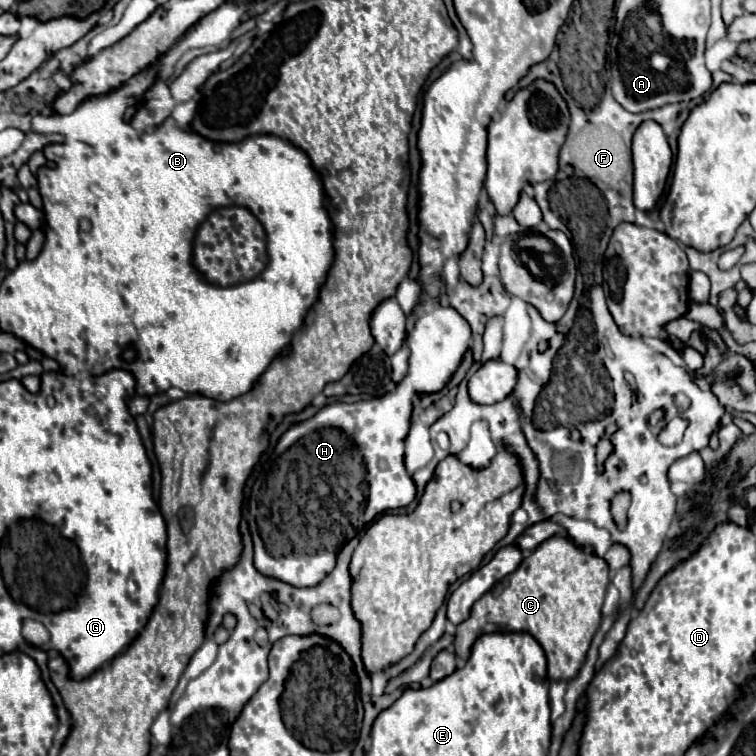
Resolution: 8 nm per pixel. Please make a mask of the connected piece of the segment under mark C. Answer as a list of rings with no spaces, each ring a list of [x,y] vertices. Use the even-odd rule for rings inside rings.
[[[559,535],[551,537],[545,543],[541,543],[537,549],[533,549],[531,555],[527,555],[523,559],[521,567],[507,577],[505,587],[497,597],[487,593],[473,605],[469,619],[465,619],[463,623],[457,625],[455,643],[453,643],[455,645],[455,655],[461,657],[463,661],[467,661],[469,655],[471,655],[473,643],[483,633],[507,633],[507,631],[529,633],[543,647],[543,651],[547,655],[547,661],[551,661],[549,679],[551,681],[571,681],[579,673],[579,669],[585,661],[587,649],[591,645],[591,639],[593,639],[595,631],[599,629],[601,605],[603,605],[603,599],[605,599],[607,583],[609,583],[609,567],[603,559],[599,559],[593,553],[579,551],[565,537],[559,537]]]

